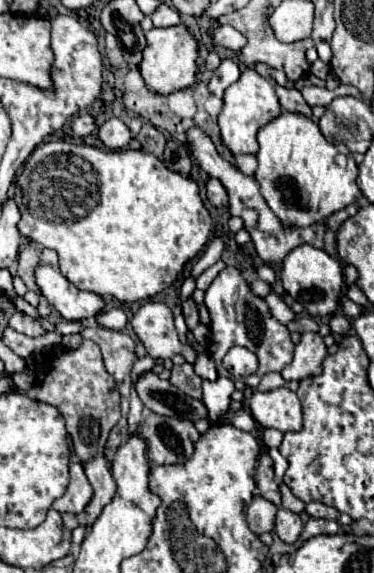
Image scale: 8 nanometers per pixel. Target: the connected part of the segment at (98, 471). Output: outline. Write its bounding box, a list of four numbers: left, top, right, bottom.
[77,453,115,527]

